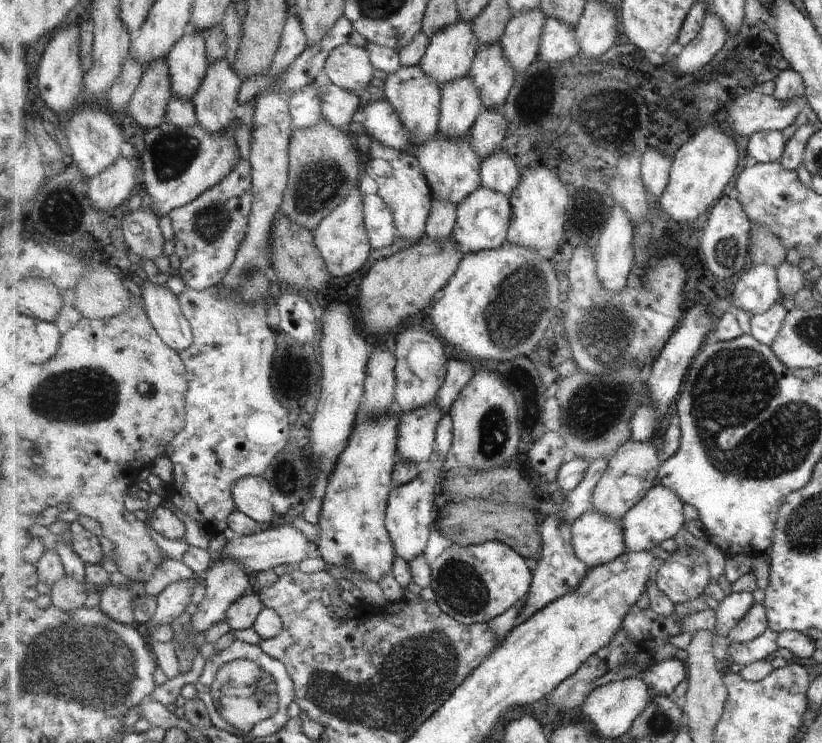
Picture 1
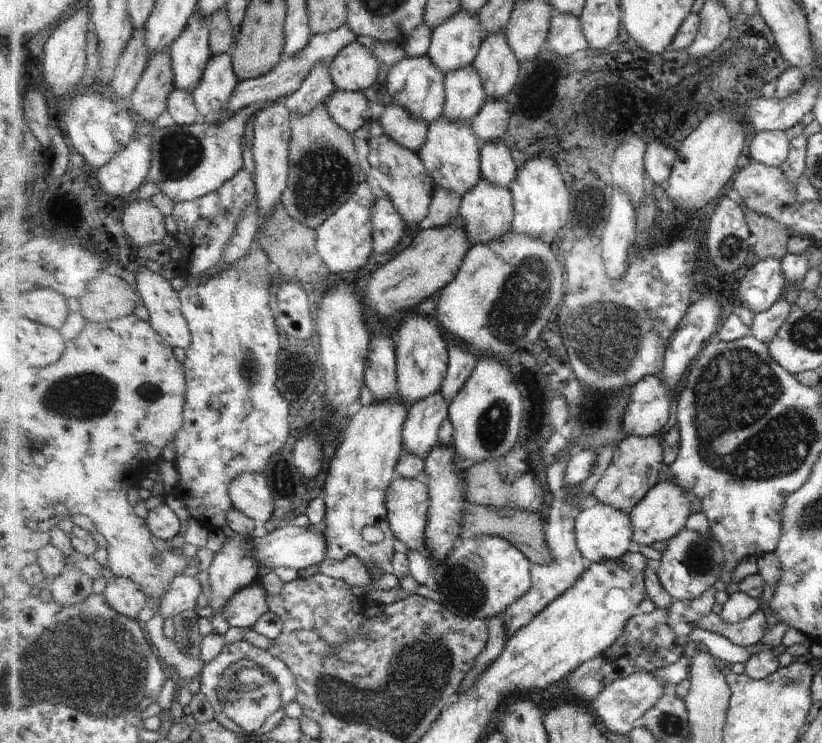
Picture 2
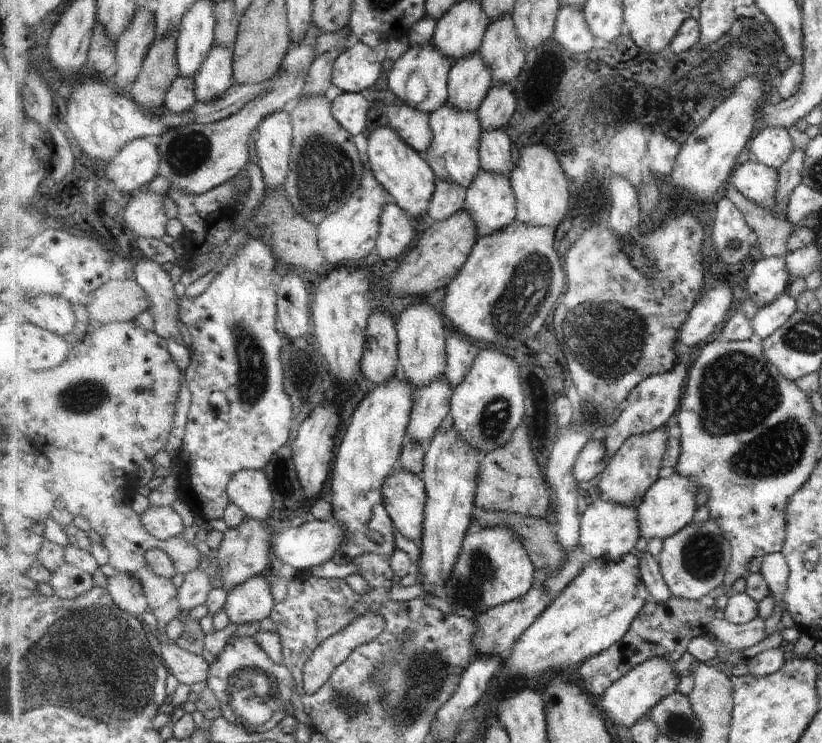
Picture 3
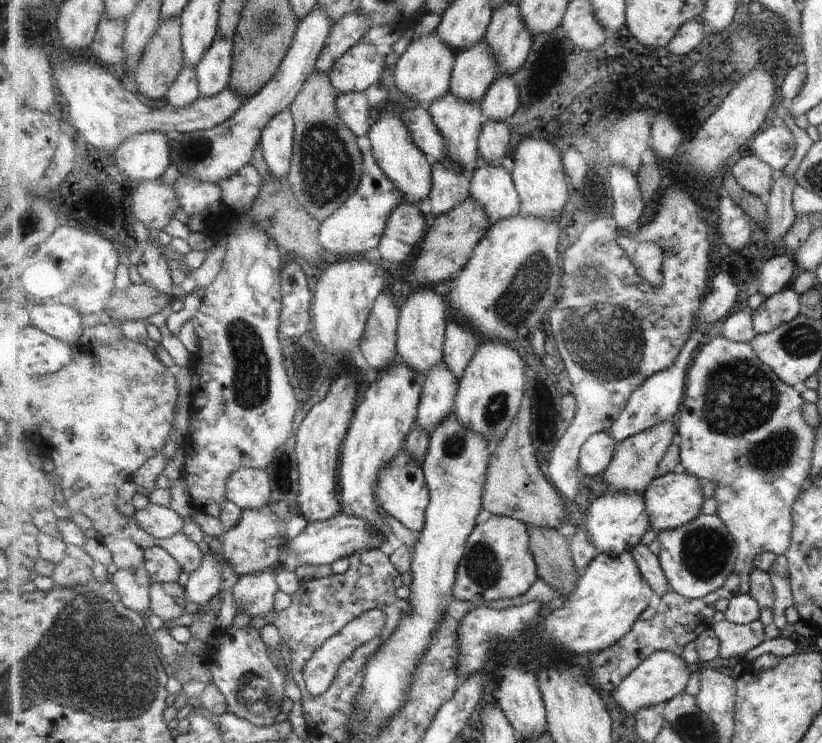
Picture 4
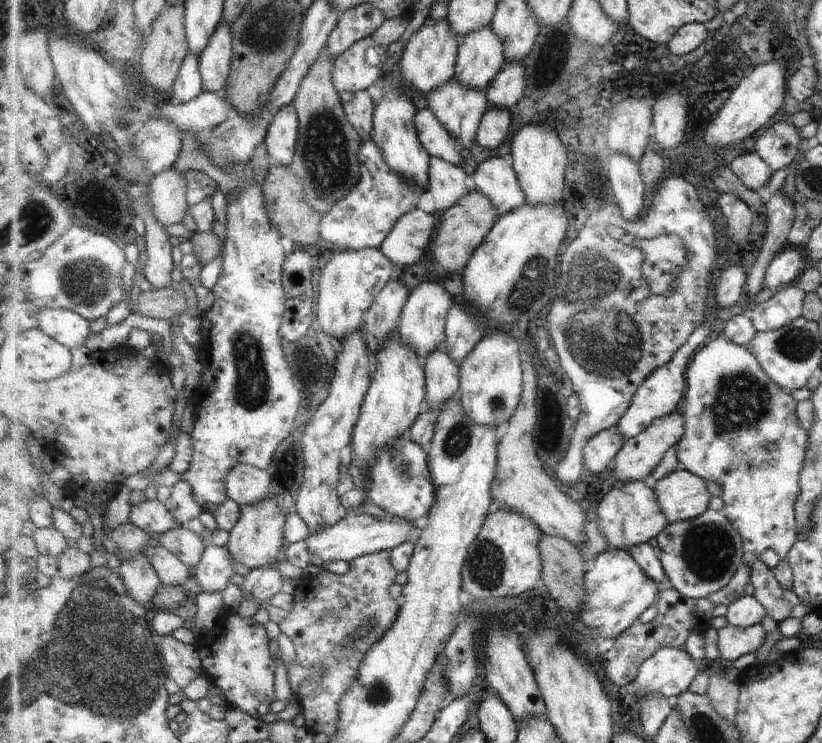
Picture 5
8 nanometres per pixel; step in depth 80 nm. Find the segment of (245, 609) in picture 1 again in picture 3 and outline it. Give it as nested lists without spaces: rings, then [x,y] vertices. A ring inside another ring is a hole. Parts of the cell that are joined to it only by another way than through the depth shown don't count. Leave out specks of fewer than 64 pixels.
[[[264,573],[229,590],[223,607],[231,622],[238,625],[269,618],[276,603],[268,575]]]

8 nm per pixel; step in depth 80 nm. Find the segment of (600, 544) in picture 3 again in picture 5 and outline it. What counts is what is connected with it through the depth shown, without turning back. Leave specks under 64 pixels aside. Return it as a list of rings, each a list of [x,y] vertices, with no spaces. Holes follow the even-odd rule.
[[[627,481],[616,485],[603,496],[603,500],[597,508],[597,518],[601,519],[601,526],[609,539],[610,548],[621,549],[629,548],[629,546],[640,545],[649,542],[653,538],[657,538],[665,527],[669,524],[669,519],[665,516],[664,510],[661,508],[656,490],[643,481]]]

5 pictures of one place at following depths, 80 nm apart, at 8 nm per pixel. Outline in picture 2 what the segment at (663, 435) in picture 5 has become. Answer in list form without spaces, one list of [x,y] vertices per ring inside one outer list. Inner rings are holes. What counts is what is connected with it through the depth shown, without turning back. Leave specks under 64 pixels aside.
[[[657,436],[626,437],[618,444],[611,465],[595,487],[593,494],[595,501],[617,507],[617,510],[626,513],[631,512],[644,500],[649,490],[660,482],[661,466],[665,464],[663,441],[659,440]]]

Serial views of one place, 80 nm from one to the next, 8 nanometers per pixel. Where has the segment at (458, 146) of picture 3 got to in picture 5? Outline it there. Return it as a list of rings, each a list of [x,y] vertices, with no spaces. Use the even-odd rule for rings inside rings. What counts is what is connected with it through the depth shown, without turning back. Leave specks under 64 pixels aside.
[[[456,76],[428,94],[429,108],[465,150],[471,150],[471,146],[475,144],[475,141],[477,142],[481,123],[484,120],[485,113],[490,108],[490,104],[486,91],[466,87],[463,82],[456,79]]]

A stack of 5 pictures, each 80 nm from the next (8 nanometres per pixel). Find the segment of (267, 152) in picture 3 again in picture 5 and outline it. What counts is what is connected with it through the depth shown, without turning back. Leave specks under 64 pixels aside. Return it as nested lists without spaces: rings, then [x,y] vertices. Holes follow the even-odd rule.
[[[294,103],[280,108],[272,118],[264,140],[272,163],[291,166],[299,133],[300,118]]]

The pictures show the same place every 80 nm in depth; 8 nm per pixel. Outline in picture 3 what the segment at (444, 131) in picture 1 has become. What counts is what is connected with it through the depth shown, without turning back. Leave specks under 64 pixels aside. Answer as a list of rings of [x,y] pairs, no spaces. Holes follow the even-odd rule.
[[[480,52],[460,58],[449,73],[448,104],[477,111],[493,85],[492,70]]]

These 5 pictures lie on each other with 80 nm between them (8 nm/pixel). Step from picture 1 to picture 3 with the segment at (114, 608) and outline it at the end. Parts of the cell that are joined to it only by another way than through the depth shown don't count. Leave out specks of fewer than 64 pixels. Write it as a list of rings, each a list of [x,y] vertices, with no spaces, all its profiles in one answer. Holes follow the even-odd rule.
[[[115,572],[108,577],[106,589],[112,594],[113,600],[125,612],[139,618],[143,612],[150,610],[143,585],[137,575],[126,572]]]

